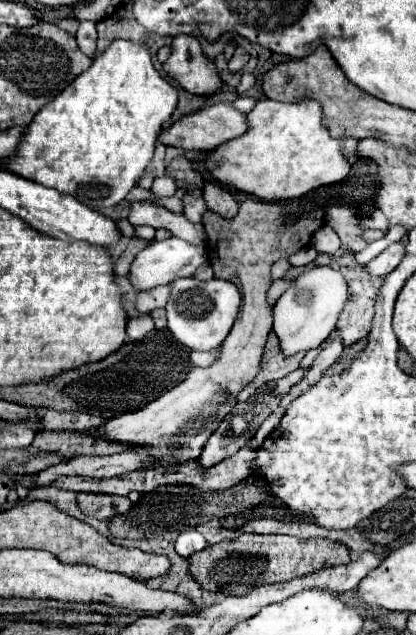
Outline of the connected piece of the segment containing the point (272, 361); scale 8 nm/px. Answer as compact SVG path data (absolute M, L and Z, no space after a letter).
M275 333L269 335L269 341L265 345L265 353L263 353L263 363L261 363L261 373L253 379L253 383L249 383L241 393L239 393L239 401L247 401L247 397L251 397L251 393L255 393L261 385L265 385L267 381L285 377L287 373L291 373L293 369L299 367L299 361L303 359L305 353L293 355L293 357L283 357L281 349L279 349L279 341L275 337Z

